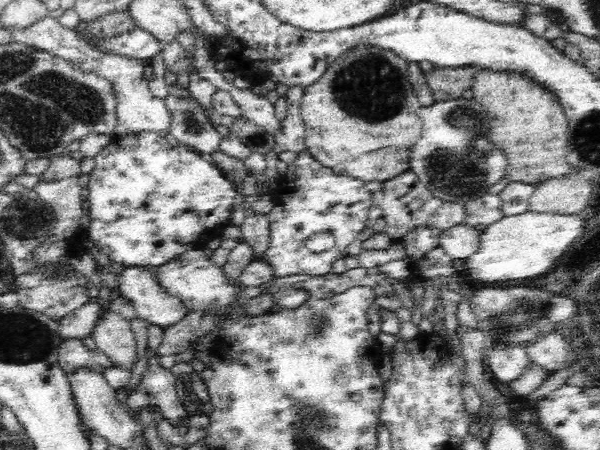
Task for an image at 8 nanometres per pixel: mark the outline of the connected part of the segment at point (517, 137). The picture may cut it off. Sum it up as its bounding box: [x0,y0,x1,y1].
[472,71,573,185]

